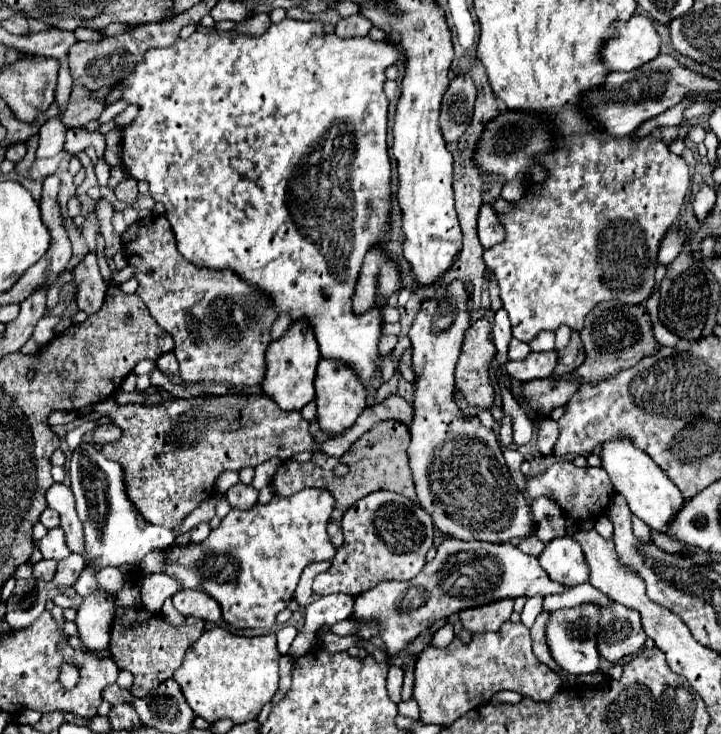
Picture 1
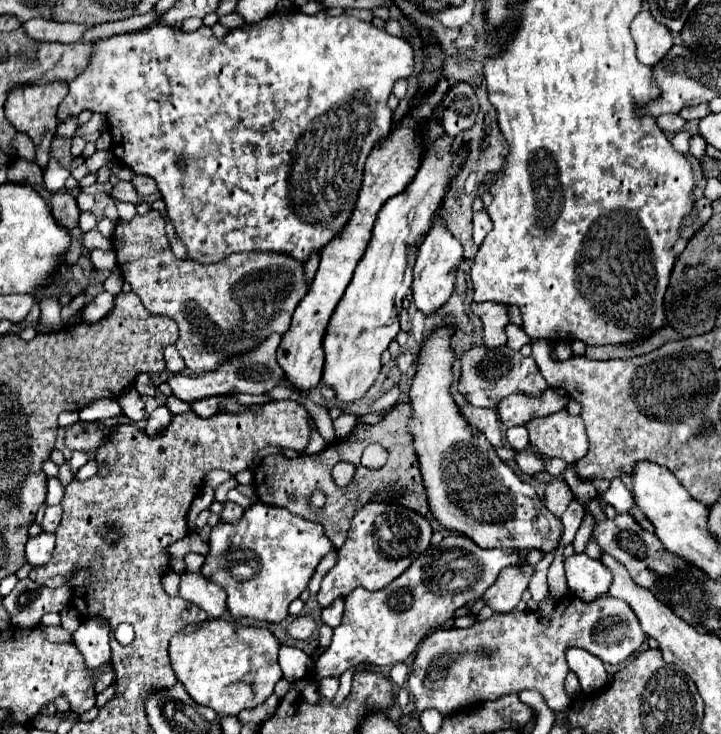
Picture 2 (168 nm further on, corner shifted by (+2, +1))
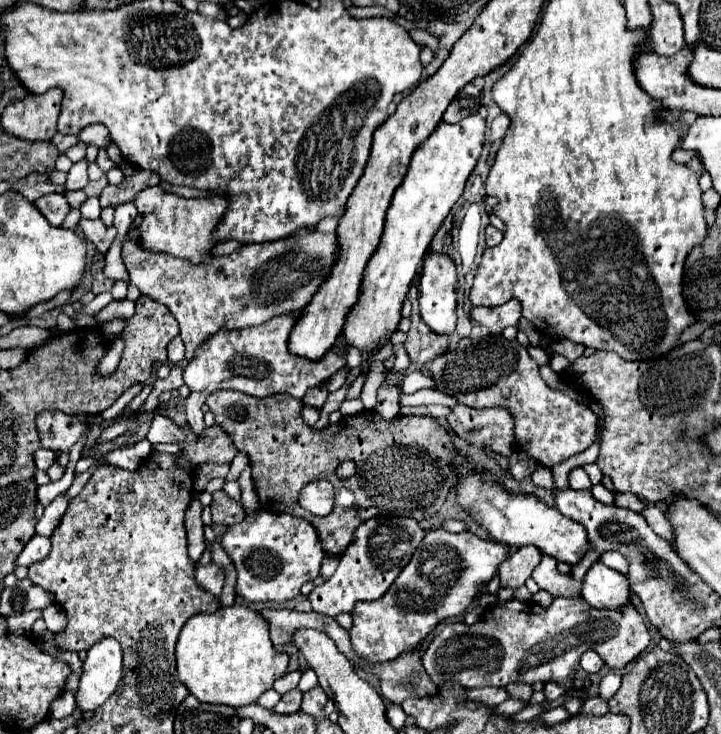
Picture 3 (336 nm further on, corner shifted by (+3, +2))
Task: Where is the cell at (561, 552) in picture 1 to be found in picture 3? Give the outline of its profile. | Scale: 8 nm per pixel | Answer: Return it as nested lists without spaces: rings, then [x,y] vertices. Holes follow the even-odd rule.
[[[593,563],[583,579],[583,599],[595,609],[621,609],[629,605],[631,589],[625,575]]]

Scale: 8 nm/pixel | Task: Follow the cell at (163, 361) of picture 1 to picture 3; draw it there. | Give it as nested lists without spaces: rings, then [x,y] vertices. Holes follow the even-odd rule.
[[[177,335],[177,337],[173,337],[173,339],[169,341],[169,361],[177,365],[177,363],[181,363],[181,361],[183,361],[183,357],[185,357],[183,341],[181,341],[181,337]]]

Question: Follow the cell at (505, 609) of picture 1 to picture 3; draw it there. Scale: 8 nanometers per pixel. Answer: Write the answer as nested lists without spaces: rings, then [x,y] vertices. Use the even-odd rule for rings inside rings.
[[[527,545],[523,549],[513,549],[509,561],[503,561],[503,565],[499,565],[501,587],[517,589],[517,587],[525,585],[525,581],[533,573],[533,569],[539,565],[541,557],[543,555],[533,545]]]

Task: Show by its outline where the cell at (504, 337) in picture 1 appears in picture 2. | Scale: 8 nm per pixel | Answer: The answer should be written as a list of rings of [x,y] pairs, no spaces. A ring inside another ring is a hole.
[[[510,324],[510,326],[506,328],[506,338],[508,338],[506,346],[508,346],[510,350],[520,350],[524,344],[530,344],[530,342],[532,342],[530,338],[526,338],[524,330],[522,330],[520,326],[516,326],[516,324]]]

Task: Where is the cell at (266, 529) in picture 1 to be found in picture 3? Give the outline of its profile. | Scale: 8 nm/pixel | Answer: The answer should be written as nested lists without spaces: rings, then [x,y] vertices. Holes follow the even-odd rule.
[[[261,511],[253,517],[245,517],[243,523],[227,529],[221,545],[233,559],[239,573],[237,595],[241,595],[249,603],[281,603],[285,599],[297,597],[299,589],[319,575],[319,565],[325,557],[313,525],[301,517],[293,517],[287,513],[273,515]]]

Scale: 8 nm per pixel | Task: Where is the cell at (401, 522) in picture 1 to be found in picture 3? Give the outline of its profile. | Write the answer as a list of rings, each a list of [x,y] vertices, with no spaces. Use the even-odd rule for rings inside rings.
[[[377,517],[359,525],[355,539],[341,555],[335,575],[317,585],[309,595],[313,611],[337,617],[341,613],[351,613],[351,609],[359,601],[375,601],[383,597],[383,593],[387,593],[391,583],[403,571],[405,559],[411,559],[423,537],[425,531],[417,525],[417,521],[405,517]]]

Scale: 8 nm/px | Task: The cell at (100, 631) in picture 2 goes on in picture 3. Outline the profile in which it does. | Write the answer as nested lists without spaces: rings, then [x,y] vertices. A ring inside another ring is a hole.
[[[111,637],[101,639],[87,651],[77,691],[77,707],[83,713],[95,711],[117,689],[121,679],[121,661],[121,647]]]

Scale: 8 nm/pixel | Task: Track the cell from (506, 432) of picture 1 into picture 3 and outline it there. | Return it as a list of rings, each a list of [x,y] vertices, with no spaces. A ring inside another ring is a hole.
[[[455,405],[447,423],[471,445],[503,457],[511,457],[513,453],[513,417],[503,407],[471,409],[467,405]]]

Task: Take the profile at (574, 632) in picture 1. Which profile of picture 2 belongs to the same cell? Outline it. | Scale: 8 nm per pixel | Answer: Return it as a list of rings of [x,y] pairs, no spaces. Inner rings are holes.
[[[570,646],[564,650],[568,668],[578,676],[584,692],[596,692],[608,684],[608,672],[604,668],[604,662],[584,648]]]

